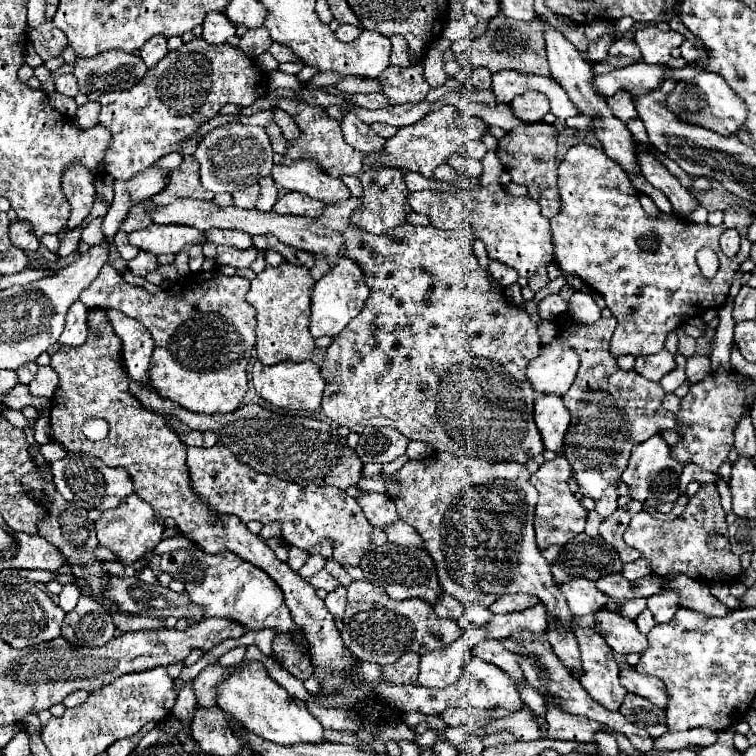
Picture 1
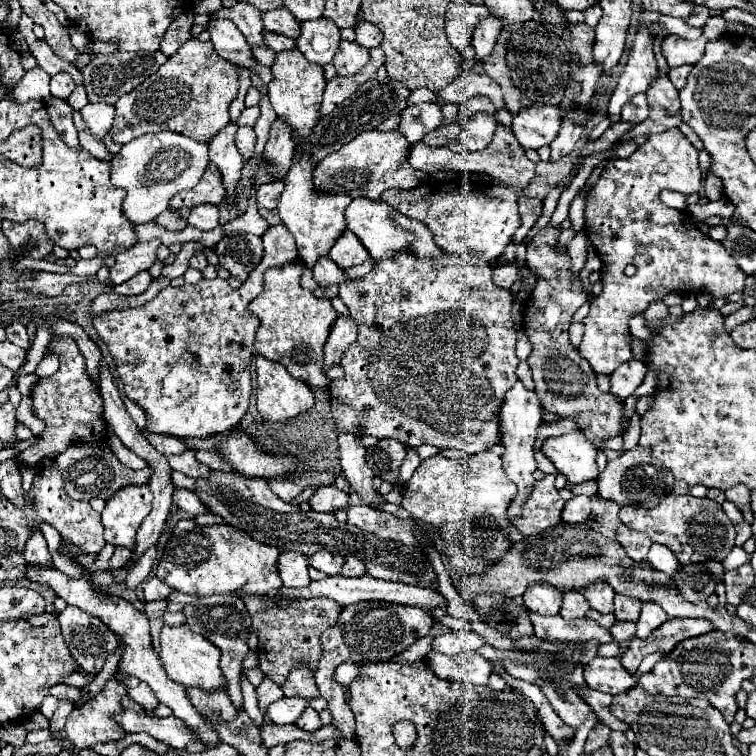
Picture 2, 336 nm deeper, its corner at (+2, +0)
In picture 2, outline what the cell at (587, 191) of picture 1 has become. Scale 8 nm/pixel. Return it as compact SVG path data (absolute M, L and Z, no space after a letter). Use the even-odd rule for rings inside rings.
M669 129L649 135L647 143L639 145L631 157L613 157L589 191L585 233L603 261L603 291L591 299L591 311L583 319L585 335L579 355L591 363L595 373L611 375L621 363L633 359L629 319L667 293L697 295L709 291L717 299L743 291L747 275L737 267L725 245L705 235L689 211L671 209L659 199L663 189L684 195L698 192L701 181L697 149L679 129ZM627 265L637 269L633 277L623 273Z

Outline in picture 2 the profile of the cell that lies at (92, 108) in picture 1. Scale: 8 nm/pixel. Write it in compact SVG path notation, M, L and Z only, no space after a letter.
M89 103L81 109L81 115L85 123L89 125L93 137L103 139L105 133L109 133L111 121L115 117L115 109L113 105L107 105L107 103Z

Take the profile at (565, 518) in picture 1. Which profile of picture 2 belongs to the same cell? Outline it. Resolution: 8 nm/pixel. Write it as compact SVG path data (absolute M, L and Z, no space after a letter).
M545 475L533 485L529 499L523 503L523 515L513 521L513 525L525 535L537 535L547 527L561 523L565 501L555 489L555 475Z

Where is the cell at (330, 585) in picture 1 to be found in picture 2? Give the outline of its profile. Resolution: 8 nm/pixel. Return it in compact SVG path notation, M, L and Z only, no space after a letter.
M285 551L279 555L279 575L285 587L305 587L311 579L307 573L309 561L305 555L297 555L295 551Z

